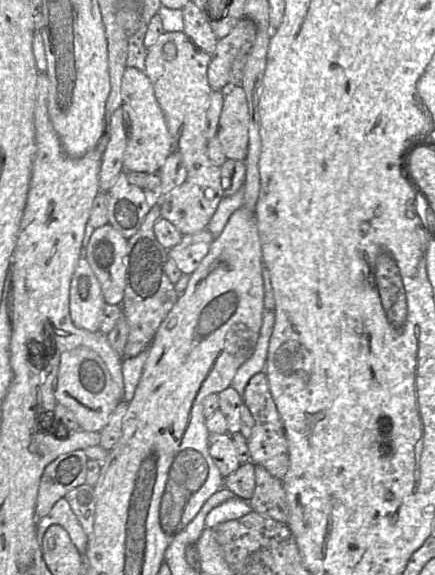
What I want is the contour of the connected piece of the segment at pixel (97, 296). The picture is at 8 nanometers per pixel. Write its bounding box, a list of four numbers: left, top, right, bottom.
[69,257,105,332]

